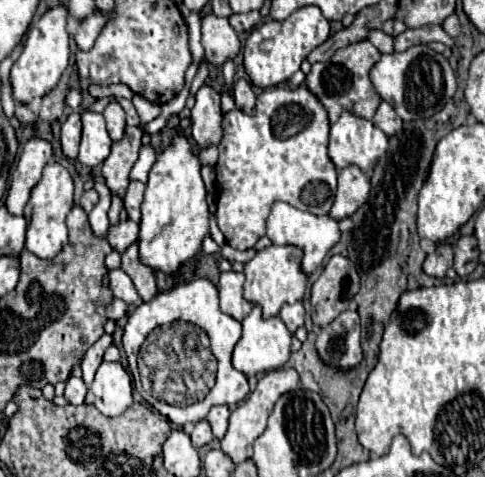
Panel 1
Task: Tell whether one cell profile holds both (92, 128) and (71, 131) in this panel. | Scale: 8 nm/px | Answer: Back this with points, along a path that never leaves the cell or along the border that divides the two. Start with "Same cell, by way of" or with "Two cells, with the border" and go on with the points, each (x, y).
Two cells, with the border (76, 162), (83, 131), (82, 111)

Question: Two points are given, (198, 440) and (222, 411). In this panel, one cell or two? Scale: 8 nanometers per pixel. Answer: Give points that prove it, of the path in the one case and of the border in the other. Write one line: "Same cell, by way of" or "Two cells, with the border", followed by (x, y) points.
Two cells, with the border (206, 419), (209, 421), (209, 424), (211, 424), (211, 428), (215, 439)

